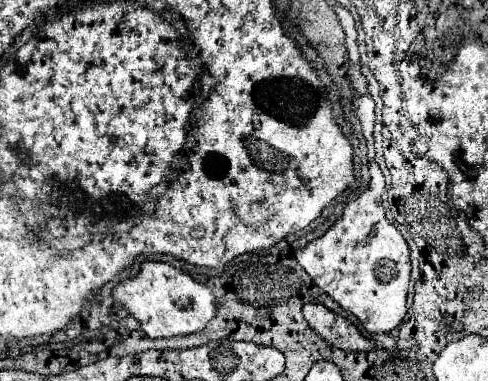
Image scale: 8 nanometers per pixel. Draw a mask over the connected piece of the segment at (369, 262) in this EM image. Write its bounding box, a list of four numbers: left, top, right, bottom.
[296,190,419,336]

